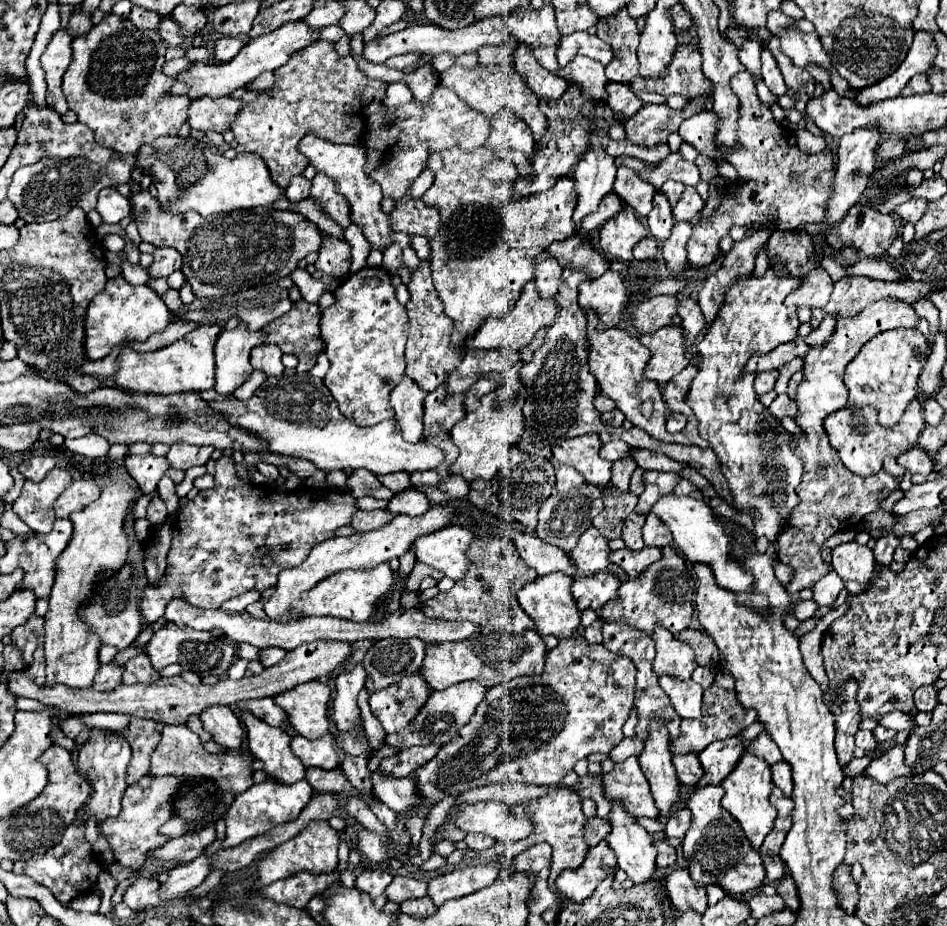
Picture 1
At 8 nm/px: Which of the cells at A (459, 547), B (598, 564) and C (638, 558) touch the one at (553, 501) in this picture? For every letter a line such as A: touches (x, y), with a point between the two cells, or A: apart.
A: apart
B: touches (579, 537)
C: apart

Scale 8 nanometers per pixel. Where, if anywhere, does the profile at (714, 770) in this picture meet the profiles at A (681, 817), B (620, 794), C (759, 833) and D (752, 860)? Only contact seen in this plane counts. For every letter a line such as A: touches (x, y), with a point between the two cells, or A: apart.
A: apart
B: apart
C: touches (733, 767)
D: touches (708, 784)

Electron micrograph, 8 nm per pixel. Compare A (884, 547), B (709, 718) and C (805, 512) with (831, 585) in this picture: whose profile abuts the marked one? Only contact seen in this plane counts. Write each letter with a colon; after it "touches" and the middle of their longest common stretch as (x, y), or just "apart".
A: apart
B: apart
C: touches (820, 578)

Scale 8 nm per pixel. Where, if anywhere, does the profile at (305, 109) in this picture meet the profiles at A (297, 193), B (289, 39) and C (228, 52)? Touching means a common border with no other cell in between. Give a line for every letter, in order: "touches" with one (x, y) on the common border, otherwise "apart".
A: touches (291, 179)
B: touches (294, 52)
C: apart

